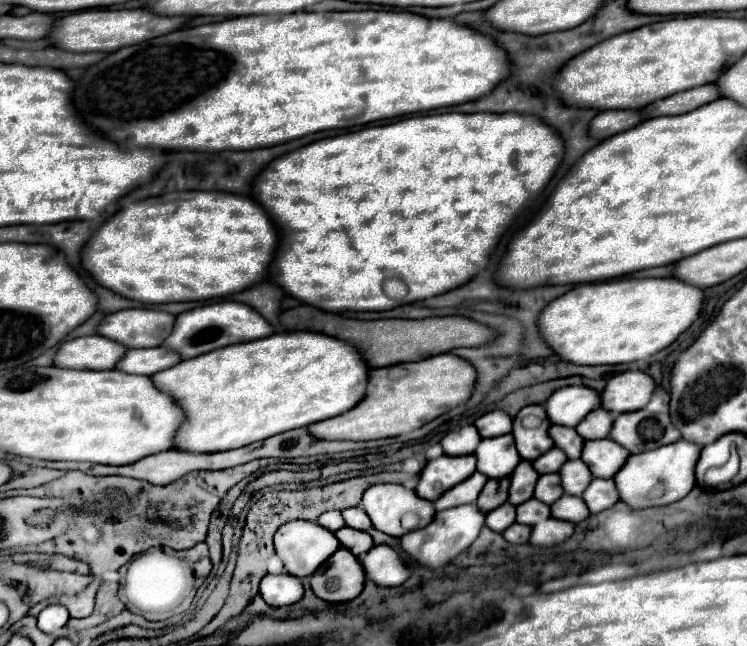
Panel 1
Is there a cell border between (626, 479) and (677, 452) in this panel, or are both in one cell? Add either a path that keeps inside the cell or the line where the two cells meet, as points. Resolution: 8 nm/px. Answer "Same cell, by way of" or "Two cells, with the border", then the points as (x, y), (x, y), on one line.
Same cell, by way of (671, 467)

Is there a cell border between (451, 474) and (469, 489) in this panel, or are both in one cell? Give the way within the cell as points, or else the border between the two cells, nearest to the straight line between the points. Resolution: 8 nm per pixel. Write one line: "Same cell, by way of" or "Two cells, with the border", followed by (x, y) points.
Two cells, with the border (434, 503), (445, 492), (448, 492), (457, 484), (472, 476), (476, 471)

